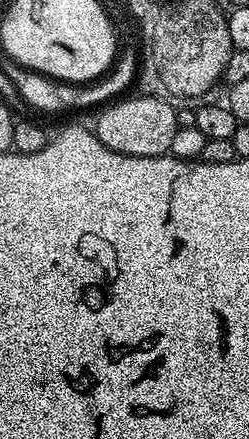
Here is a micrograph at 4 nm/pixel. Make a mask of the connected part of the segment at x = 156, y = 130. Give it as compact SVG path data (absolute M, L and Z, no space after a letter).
M136 94L132 100L116 99L102 109L103 113L95 120L95 138L109 150L117 150L126 156L161 156L171 151L175 133L175 111L166 100L155 96Z

